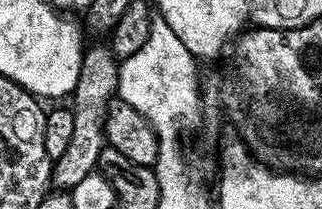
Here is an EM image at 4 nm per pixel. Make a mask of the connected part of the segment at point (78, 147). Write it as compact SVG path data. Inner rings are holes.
M108 45L93 46L81 56L79 80L71 95L71 109L75 116L75 129L71 145L63 156L55 159L51 166L51 182L58 191L71 192L79 180L98 169L101 153L107 145L107 119L109 108L118 97L120 65L117 55ZM57 185L57 186L56 186Z

